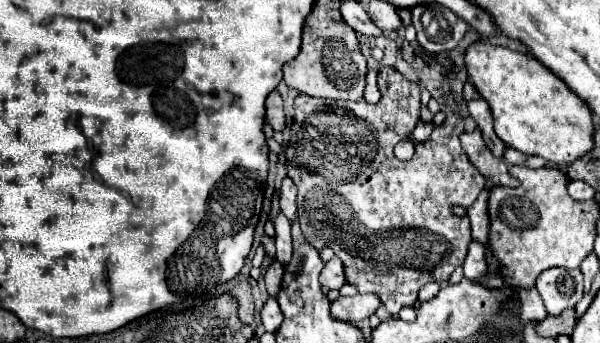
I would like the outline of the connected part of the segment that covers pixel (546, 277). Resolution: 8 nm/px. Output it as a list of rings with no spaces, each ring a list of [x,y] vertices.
[[[554,267],[544,271],[536,283],[538,293],[548,309],[548,315],[560,315],[564,309],[572,309],[584,293],[580,269]]]

